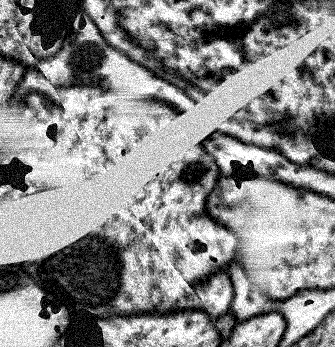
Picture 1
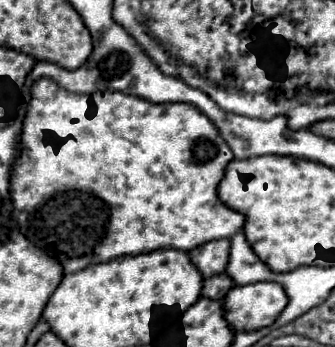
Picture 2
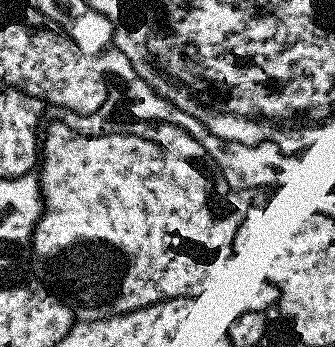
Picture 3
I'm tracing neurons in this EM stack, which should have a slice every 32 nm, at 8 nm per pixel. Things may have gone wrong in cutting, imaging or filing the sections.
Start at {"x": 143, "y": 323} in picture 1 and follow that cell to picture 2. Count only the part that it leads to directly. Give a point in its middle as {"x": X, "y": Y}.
{"x": 112, "y": 309}

